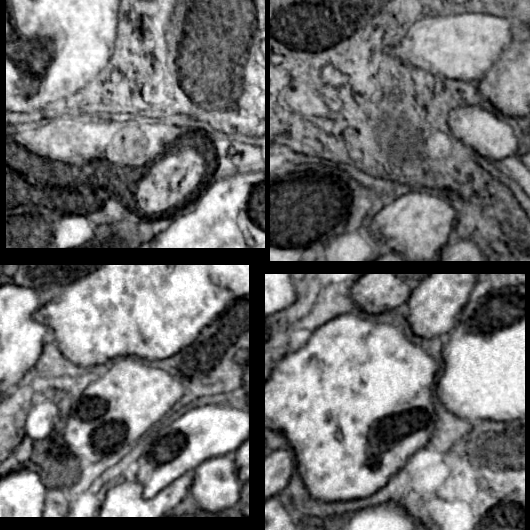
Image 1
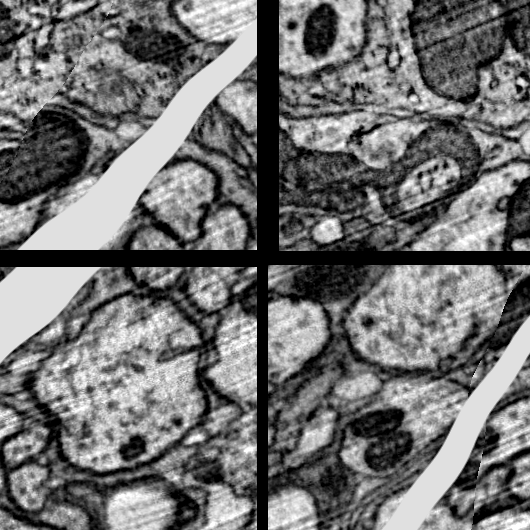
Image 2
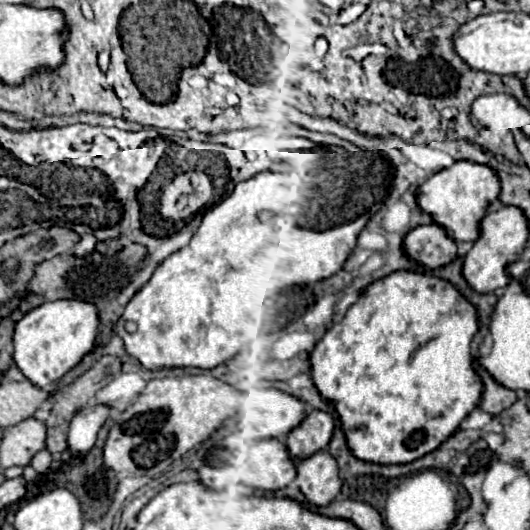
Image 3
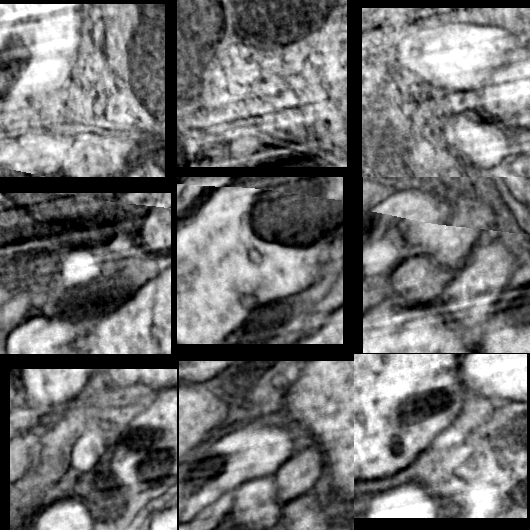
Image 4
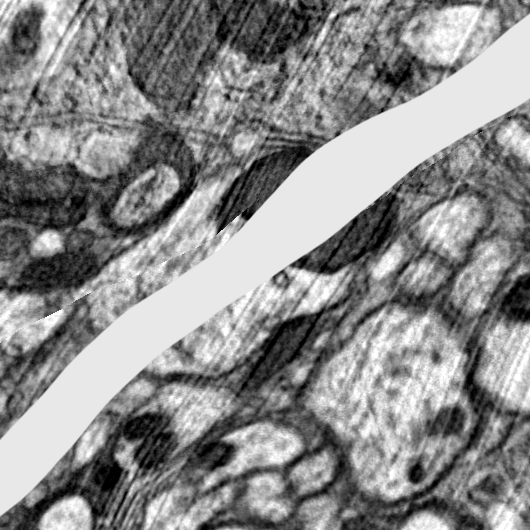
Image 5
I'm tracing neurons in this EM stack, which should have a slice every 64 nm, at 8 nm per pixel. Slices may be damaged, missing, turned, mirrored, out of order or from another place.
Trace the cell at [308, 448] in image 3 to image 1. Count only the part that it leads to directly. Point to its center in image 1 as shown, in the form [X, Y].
[269, 477]

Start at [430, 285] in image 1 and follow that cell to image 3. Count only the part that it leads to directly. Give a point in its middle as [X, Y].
[505, 233]

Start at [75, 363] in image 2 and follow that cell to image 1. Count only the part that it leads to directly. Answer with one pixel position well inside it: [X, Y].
[356, 402]

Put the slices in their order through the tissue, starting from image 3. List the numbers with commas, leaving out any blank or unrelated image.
3, 2, 5, 4, 1

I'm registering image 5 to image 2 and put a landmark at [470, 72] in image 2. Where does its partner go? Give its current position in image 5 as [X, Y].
[177, 68]

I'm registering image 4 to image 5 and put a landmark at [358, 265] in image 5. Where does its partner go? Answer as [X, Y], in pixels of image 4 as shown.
[333, 242]

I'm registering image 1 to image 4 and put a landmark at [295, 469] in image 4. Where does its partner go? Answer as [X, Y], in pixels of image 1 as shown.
[269, 468]

